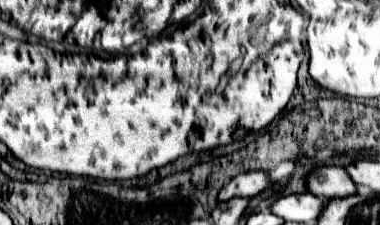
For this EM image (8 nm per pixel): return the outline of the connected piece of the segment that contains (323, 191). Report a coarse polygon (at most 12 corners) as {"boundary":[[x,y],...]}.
{"boundary":[[341,166],[309,174],[307,188],[321,198],[347,198],[357,192]]}

